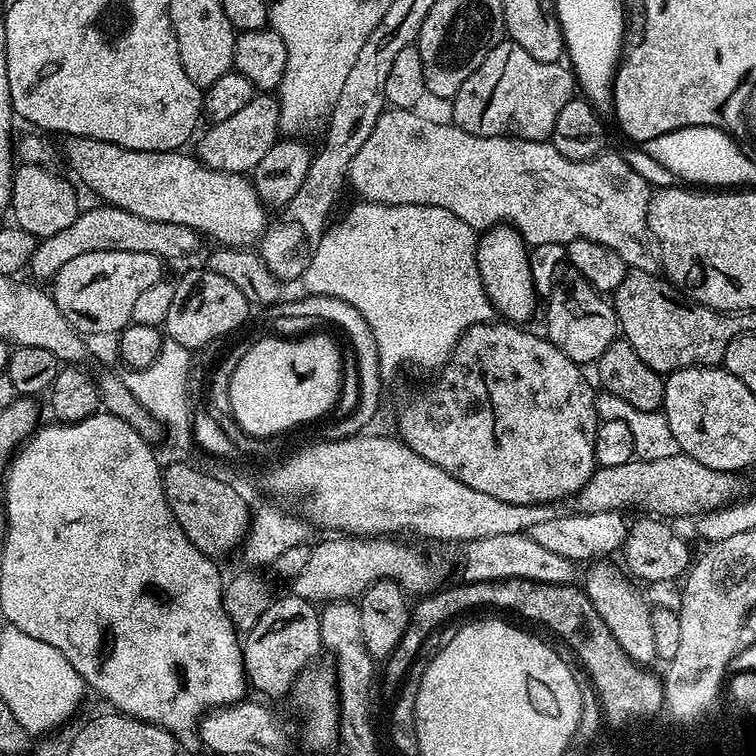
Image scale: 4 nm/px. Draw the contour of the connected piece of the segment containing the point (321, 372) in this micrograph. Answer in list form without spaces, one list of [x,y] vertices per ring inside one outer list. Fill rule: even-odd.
[[[272,336],[257,344],[249,343],[245,356],[229,378],[230,416],[249,435],[263,438],[276,436],[299,424],[308,424],[311,420],[326,415],[331,408],[333,411],[340,399],[341,351],[341,345],[336,345],[328,336],[300,336],[297,340],[279,340]]]

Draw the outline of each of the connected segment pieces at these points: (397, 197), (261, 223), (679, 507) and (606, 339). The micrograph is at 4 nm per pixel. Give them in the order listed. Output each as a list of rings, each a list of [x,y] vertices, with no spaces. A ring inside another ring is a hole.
[[[389,107],[378,118],[374,131],[371,132],[370,138],[366,138],[365,144],[362,145],[362,150],[358,150],[358,154],[354,154],[354,162],[350,162],[346,180],[350,188],[353,188],[360,195],[357,197],[361,201],[370,204],[425,204],[426,206],[438,206],[442,210],[450,210],[450,214],[462,218],[462,222],[466,222],[466,226],[477,230],[487,230],[495,228],[498,224],[505,223],[515,228],[516,233],[529,246],[535,246],[540,243],[560,243],[567,246],[571,240],[586,238],[587,240],[598,242],[610,250],[614,250],[614,254],[618,254],[618,258],[622,258],[622,262],[627,264],[629,269],[641,268],[647,272],[657,271],[657,257],[655,255],[652,257],[648,253],[648,247],[653,247],[654,244],[652,232],[648,228],[648,207],[652,201],[653,189],[647,181],[643,180],[627,165],[619,151],[616,153],[611,152],[611,150],[605,150],[594,157],[593,160],[571,160],[562,154],[558,154],[558,150],[550,142],[543,140],[517,140],[510,136],[475,136],[466,130],[457,128],[455,123],[439,124],[436,120],[427,120],[426,117],[419,116],[418,113],[419,111],[407,108]]]
[[[69,136],[66,143],[68,145],[64,148],[64,160],[72,167],[72,172],[93,192],[96,196],[101,196],[105,205],[113,208],[121,208],[126,210],[130,214],[138,214],[138,218],[150,218],[152,222],[170,222],[171,224],[181,224],[187,228],[192,228],[201,237],[216,240],[217,245],[225,248],[242,248],[245,246],[252,246],[260,240],[263,236],[265,229],[270,223],[270,216],[267,216],[266,205],[263,200],[260,199],[259,194],[256,192],[256,187],[252,185],[251,179],[247,175],[238,172],[223,172],[222,170],[214,170],[213,168],[207,168],[205,164],[200,163],[199,159],[195,155],[189,154],[189,156],[183,156],[183,151],[177,150],[174,152],[135,152],[129,148],[123,148],[117,144],[111,144],[110,142],[102,142],[101,140],[91,140],[85,136]]]
[[[683,454],[658,461],[633,458],[622,466],[597,467],[586,486],[575,495],[575,511],[613,512],[636,507],[645,508],[648,511],[645,513],[660,518],[696,518],[701,512],[713,512],[715,508],[723,508],[725,504],[741,499],[745,495],[744,478],[739,472],[710,470],[710,466],[702,466],[702,462]]]
[[[574,270],[565,274],[547,297],[548,329],[546,335],[566,358],[581,366],[595,365],[600,355],[618,338],[616,310],[605,293],[599,292]]]

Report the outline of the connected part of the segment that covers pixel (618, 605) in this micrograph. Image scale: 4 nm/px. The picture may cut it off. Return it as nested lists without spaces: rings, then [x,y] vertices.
[[[596,562],[591,565],[592,576],[582,582],[584,593],[590,598],[594,610],[598,610],[598,618],[606,622],[610,634],[618,638],[618,644],[634,663],[641,666],[652,666],[657,663],[658,657],[654,646],[654,626],[652,625],[652,608],[644,601],[644,596],[631,584],[623,571],[619,572],[608,562]]]

